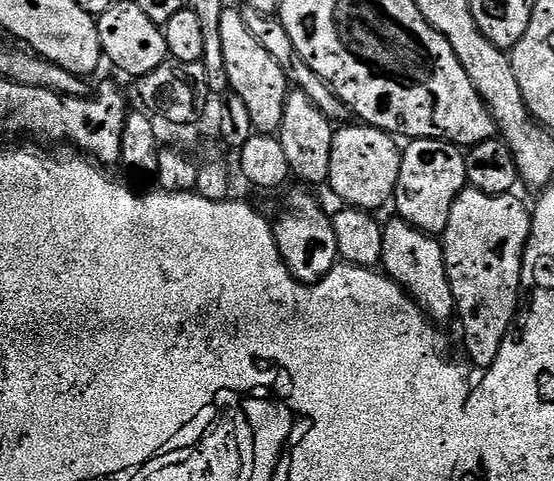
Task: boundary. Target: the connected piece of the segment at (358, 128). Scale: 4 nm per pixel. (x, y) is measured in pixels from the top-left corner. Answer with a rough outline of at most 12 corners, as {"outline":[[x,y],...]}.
{"outline":[[364,123],[333,134],[328,188],[346,206],[394,200],[402,150]]}

